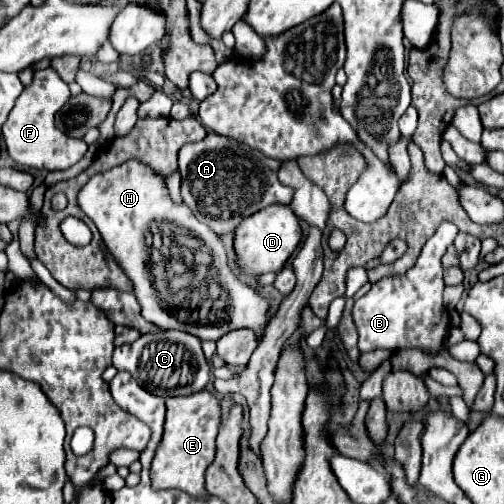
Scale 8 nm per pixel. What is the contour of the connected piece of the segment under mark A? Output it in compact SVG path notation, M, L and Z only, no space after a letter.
M209 132L201 142L185 144L179 150L181 198L199 222L205 222L221 236L233 232L243 218L269 204L291 204L295 190L279 182L279 168L279 160L267 158L259 150L249 150L237 140Z

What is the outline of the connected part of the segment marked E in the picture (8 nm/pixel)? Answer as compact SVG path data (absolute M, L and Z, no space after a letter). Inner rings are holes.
M199 390L189 396L167 398L165 434L151 464L153 488L179 488L193 496L207 496L205 470L215 458L215 438L221 416L221 398L215 390Z

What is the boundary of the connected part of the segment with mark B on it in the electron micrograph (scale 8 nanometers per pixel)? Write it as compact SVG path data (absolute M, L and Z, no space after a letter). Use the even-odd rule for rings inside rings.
M443 222L437 228L437 232L425 242L417 264L407 274L393 276L393 278L383 278L379 282L375 282L363 298L355 300L351 316L353 316L353 322L355 322L357 332L359 332L359 350L361 352L369 352L369 350L375 350L375 348L389 348L389 350L397 352L397 350L403 350L403 348L417 348L417 346L421 346L423 350L437 350L437 346L443 346L443 340L449 332L451 322L449 322L449 314L443 306L443 288L445 288L445 284L443 284L441 258L447 252L447 248L453 244L457 232L459 232L457 226L453 226L451 222Z

